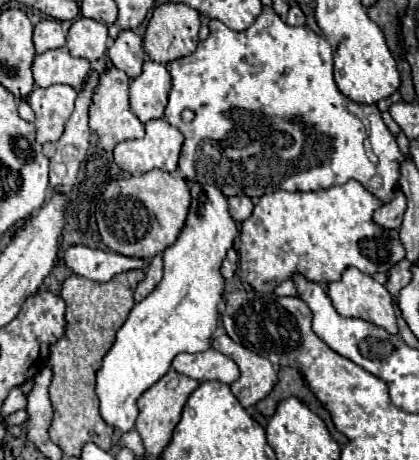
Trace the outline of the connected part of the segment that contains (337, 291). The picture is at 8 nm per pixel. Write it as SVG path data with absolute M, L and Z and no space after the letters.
M346 268L342 278L338 282L328 282L328 296L336 308L336 312L340 316L348 316L348 318L364 318L374 322L376 326L388 328L388 332L398 332L396 328L396 316L394 316L394 306L392 306L392 296L390 292L378 284L376 280L372 280L372 276L360 272L358 268Z

